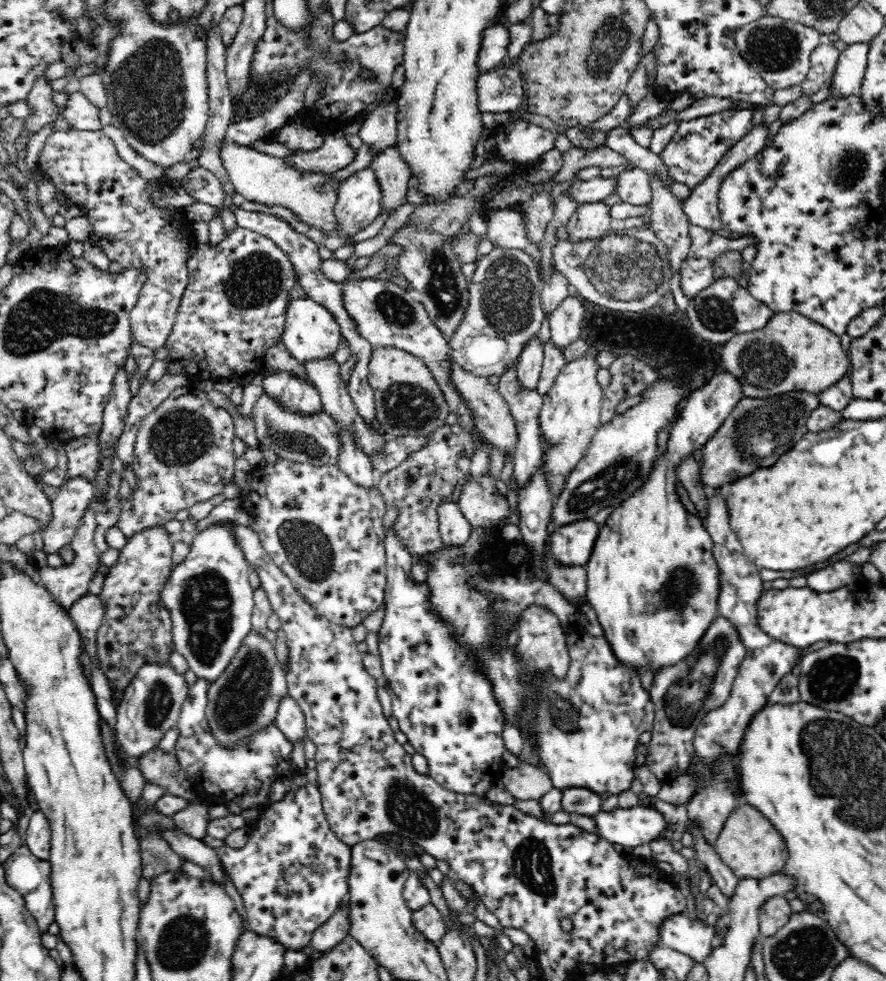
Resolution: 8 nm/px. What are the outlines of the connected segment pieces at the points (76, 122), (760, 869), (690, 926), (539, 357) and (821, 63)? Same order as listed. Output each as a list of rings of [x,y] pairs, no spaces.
[[[75,88],[69,94],[65,109],[60,111],[68,122],[68,127],[81,131],[98,131],[103,128],[98,118],[99,108]]]
[[[745,803],[730,814],[714,847],[730,871],[741,880],[762,879],[777,874],[784,869],[789,855],[784,839],[774,825],[754,806]]]
[[[681,913],[668,916],[660,924],[660,941],[668,948],[690,956],[694,962],[702,963],[712,952],[712,938],[717,933],[698,918],[691,920]]]
[[[538,337],[529,339],[517,362],[517,379],[524,388],[535,390],[543,369],[544,344]]]
[[[823,40],[814,48],[809,57],[809,73],[801,83],[803,94],[816,94],[824,84],[831,82],[839,55],[840,51],[834,47],[834,42]]]

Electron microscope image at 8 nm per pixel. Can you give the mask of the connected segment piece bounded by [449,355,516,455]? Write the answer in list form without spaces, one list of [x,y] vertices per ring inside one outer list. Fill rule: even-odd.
[[[451,355],[449,358],[450,381],[471,411],[470,415],[474,419],[475,428],[484,440],[489,440],[503,455],[506,452],[514,453],[516,448],[516,421],[514,421],[504,398],[498,393],[497,385],[491,384],[487,378],[466,372],[459,364],[453,362]]]

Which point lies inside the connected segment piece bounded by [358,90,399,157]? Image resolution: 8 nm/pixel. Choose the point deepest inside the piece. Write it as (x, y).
(379, 130)

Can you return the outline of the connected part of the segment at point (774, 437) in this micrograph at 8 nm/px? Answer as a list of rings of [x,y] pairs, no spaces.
[[[790,391],[764,399],[745,397],[740,400],[701,450],[703,462],[699,464],[699,480],[708,490],[712,490],[744,478],[756,468],[772,466],[780,454],[790,450],[790,444],[796,444],[809,431],[806,423],[808,417],[820,406],[816,396],[801,391]]]

